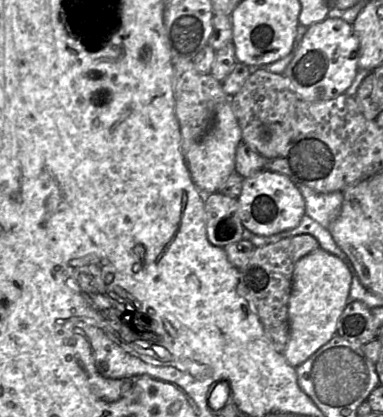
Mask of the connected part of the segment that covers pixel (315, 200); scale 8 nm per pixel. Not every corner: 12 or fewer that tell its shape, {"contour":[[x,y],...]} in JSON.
{"contour":[[296,185],[306,214],[328,228],[341,211],[343,192]]}

